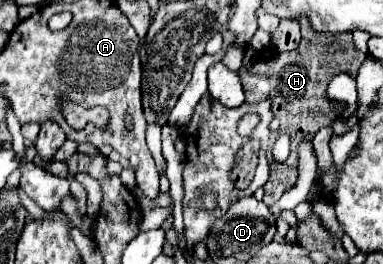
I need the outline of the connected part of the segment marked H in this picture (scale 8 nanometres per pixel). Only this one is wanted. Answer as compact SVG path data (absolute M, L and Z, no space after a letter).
M305 22L305 24L301 24L301 44L299 44L297 50L293 50L293 52L273 52L273 56L267 54L267 52L261 52L259 58L253 62L253 66L237 70L237 74L243 82L245 100L247 102L263 102L265 98L269 98L271 100L271 112L281 122L279 132L291 136L291 156L289 156L289 160L281 166L273 164L269 180L263 186L265 188L263 202L267 206L273 206L279 200L281 194L285 194L289 188L293 188L293 184L297 180L297 174L299 174L297 172L297 164L299 164L297 146L305 138L313 138L319 128L329 126L339 116L339 112L347 106L347 104L335 102L327 96L329 82L341 72L355 78L363 60L365 60L365 54L357 52L349 32L327 38L327 34L315 32Z

